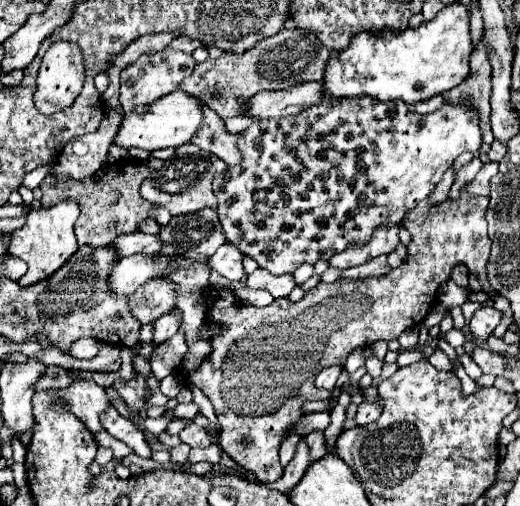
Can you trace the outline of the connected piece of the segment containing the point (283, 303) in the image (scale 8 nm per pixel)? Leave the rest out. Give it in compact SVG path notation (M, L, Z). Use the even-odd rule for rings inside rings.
M466 185L460 189L460 199L446 199L442 203L432 203L424 199L408 215L404 215L402 225L410 231L412 241L408 245L406 261L390 269L382 277L368 279L338 279L334 283L318 283L310 289L302 301L294 303L290 299L274 299L268 307L240 305L232 291L204 289L204 299L208 305L208 319L224 327L220 335L212 339L214 351L202 361L202 365L188 375L190 383L200 387L204 395L212 401L216 417L220 423L220 447L236 461L238 467L250 471L260 483L274 483L282 477L282 465L278 461L278 447L284 437L284 431L298 421L302 415L302 403L312 399L322 399L324 395L314 393L316 375L332 365L344 365L348 353L356 347L366 347L376 341L398 339L402 331L418 325L424 319L424 313L432 307L436 299L436 289L450 279L450 273L456 265L466 265L470 273L476 273L478 279L486 285L490 299L498 293L486 279L486 265L490 259L490 239L486 233L486 209L488 197L468 195Z

